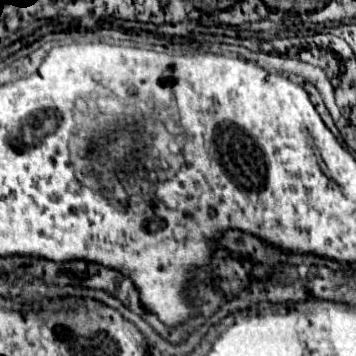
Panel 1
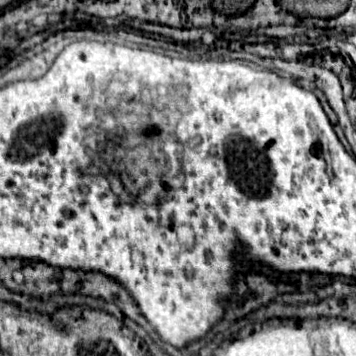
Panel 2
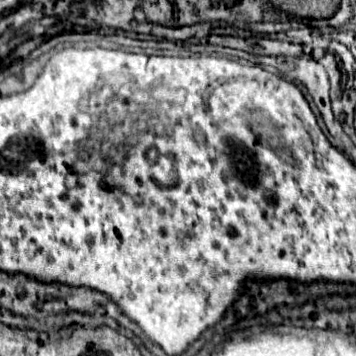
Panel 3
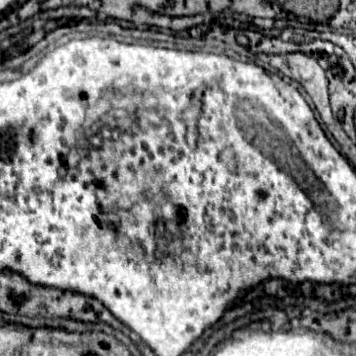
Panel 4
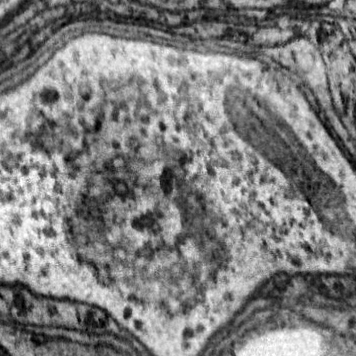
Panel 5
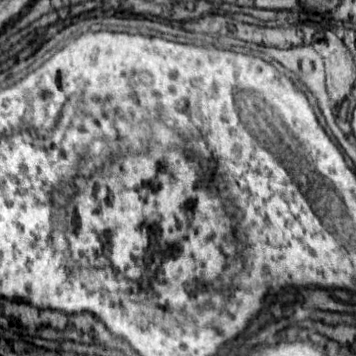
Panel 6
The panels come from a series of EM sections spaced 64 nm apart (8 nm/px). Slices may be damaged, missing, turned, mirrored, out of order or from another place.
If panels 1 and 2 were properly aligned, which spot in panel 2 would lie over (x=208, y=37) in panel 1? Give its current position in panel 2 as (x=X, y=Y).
(x=222, y=46)

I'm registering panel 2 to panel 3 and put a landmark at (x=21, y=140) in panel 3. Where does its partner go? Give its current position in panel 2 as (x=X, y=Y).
(x=30, y=129)

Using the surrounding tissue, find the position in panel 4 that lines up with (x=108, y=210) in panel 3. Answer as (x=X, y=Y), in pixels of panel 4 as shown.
(x=103, y=205)

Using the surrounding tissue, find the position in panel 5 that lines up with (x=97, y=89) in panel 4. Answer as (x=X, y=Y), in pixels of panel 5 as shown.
(x=98, y=91)

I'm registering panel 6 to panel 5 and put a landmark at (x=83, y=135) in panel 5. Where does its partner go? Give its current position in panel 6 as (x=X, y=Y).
(x=81, y=129)

